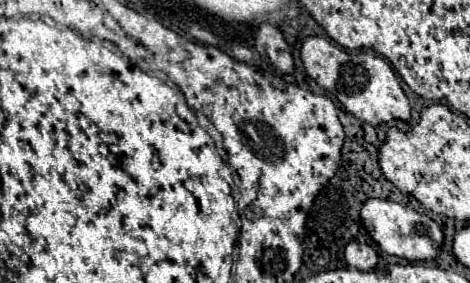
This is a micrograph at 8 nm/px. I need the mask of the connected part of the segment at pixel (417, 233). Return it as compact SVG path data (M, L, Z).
M367 199L361 209L361 221L363 221L365 229L369 231L371 239L381 247L383 253L407 259L409 263L433 259L437 243L441 241L441 245L443 245L443 231L435 221L431 221L427 215L421 215L409 207L403 207L399 203L387 201L387 199L385 201Z

